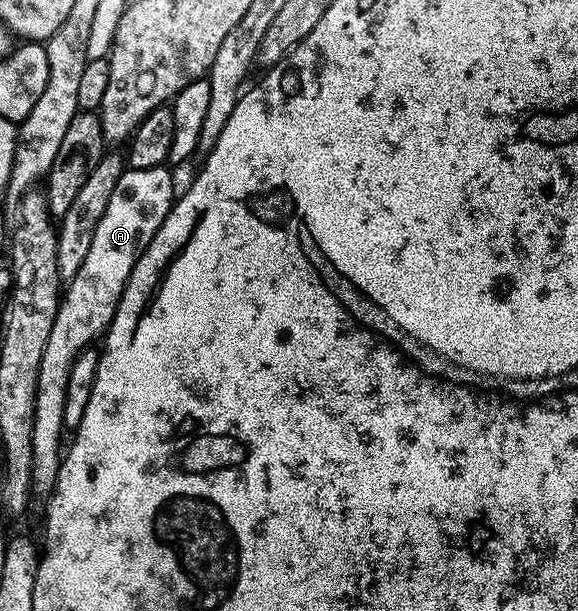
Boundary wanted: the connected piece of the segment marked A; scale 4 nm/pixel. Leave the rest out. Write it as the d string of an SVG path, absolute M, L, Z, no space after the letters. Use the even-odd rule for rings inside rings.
M166 165L147 169L127 168L123 171L116 183L116 191L112 191L112 199L108 199L104 216L96 227L92 248L88 250L84 264L61 294L56 323L52 323L52 335L48 335L44 359L40 359L40 379L32 431L32 489L35 494L53 493L58 469L62 465L64 403L72 363L82 354L82 350L91 348L110 328L124 287L132 275L132 267L164 223L170 213L170 206L176 200L174 177L169 171L171 172Z

